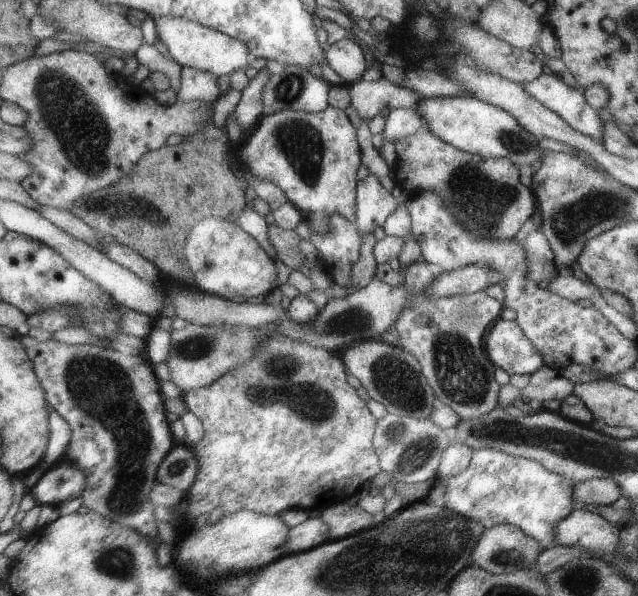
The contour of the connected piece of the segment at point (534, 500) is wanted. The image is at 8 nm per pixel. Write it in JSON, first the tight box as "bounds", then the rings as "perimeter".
{"bounds":[437,449,574,549],"perimeter":[[[474,449],[470,465],[460,475],[439,476],[437,482],[444,483],[446,486],[443,506],[448,507],[450,511],[454,511],[458,515],[464,515],[472,521],[478,521],[478,523],[482,523],[484,528],[501,524],[520,527],[520,531],[524,535],[528,535],[530,539],[536,539],[544,549],[548,549],[555,544],[554,527],[558,525],[558,521],[566,519],[574,509],[574,497],[572,497],[574,482],[548,471],[538,461],[519,456],[513,457],[494,449]]]}

